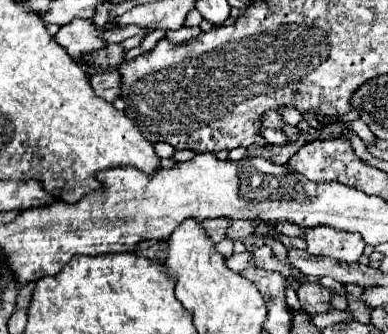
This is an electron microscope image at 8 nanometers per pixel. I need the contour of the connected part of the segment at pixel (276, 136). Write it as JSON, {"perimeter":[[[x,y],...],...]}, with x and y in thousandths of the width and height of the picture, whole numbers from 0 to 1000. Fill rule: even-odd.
{"perimeter":[[[680,383],[680,389],[675,389],[675,407],[680,407],[696,431],[732,431],[732,425],[742,425],[742,407],[737,407],[727,389]]]}

